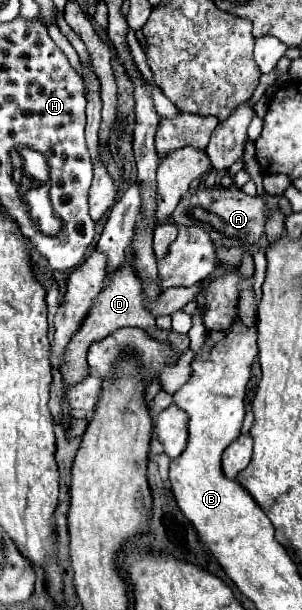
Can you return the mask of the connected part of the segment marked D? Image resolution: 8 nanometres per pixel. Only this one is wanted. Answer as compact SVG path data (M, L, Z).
M128 250L126 254L126 260L120 268L116 270L108 270L108 276L106 276L106 282L102 286L102 292L94 298L94 304L88 312L88 316L84 318L82 326L78 328L78 332L72 336L70 344L66 346L66 352L64 352L64 362L60 364L60 372L62 372L62 378L64 378L64 396L62 396L62 420L60 420L60 428L64 430L64 434L70 430L70 422L72 422L72 408L66 400L66 392L70 386L82 382L90 372L88 364L86 364L86 352L90 350L90 344L106 338L106 334L110 332L116 332L118 328L124 328L124 326L138 326L138 328L154 328L156 326L156 318L144 310L142 306L142 282L140 278L136 276L134 272L134 266L132 266L132 260L134 260L134 254L132 250Z

